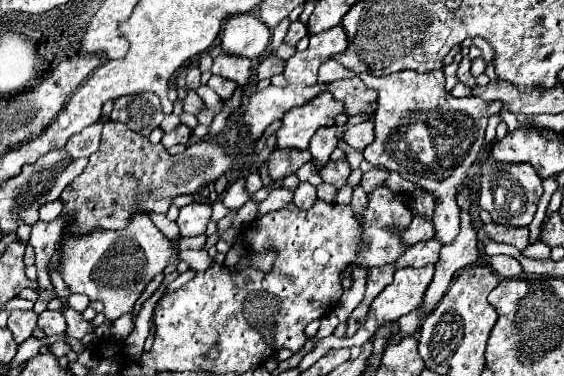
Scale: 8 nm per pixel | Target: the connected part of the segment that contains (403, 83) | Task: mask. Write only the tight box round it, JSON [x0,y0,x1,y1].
[360,70,492,244]

